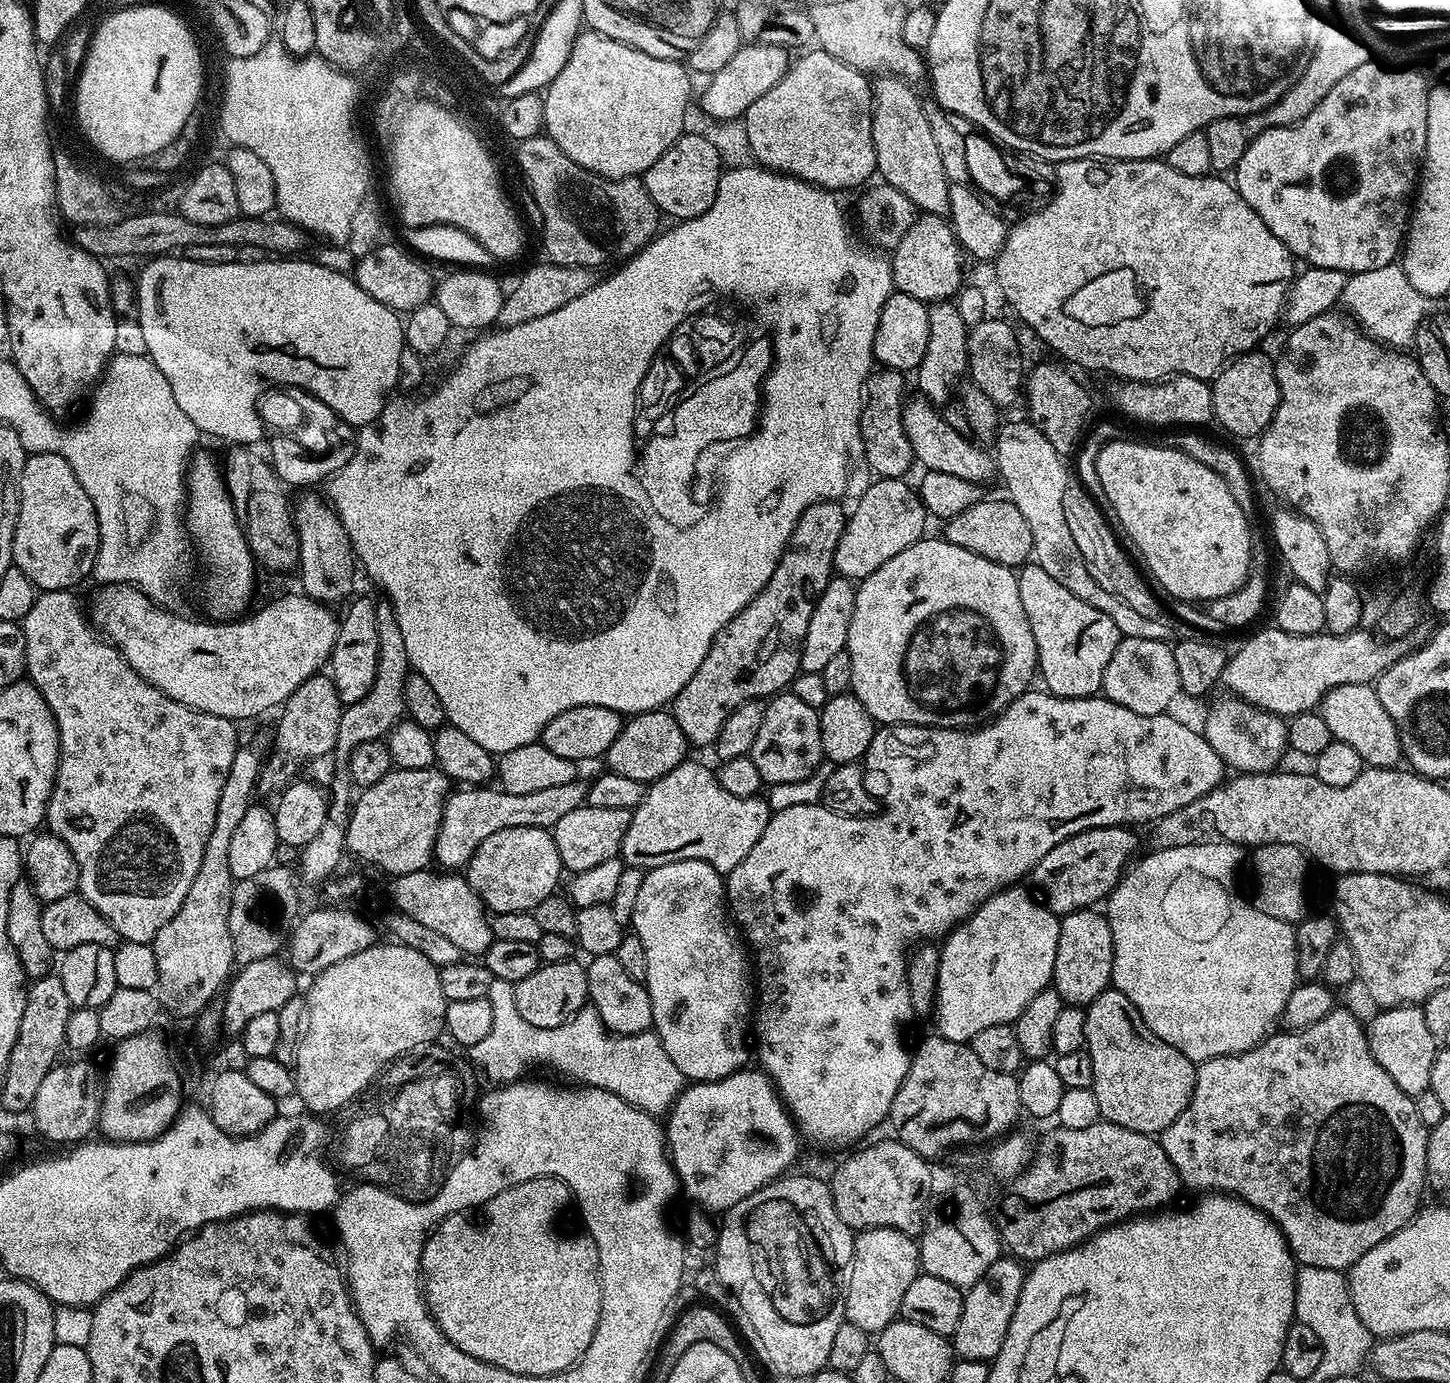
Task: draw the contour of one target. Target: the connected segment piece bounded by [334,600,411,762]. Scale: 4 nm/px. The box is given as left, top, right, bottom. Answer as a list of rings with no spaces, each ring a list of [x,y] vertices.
[[[387,600],[379,601],[375,608],[375,618],[378,621],[378,671],[374,676],[374,686],[366,698],[362,702],[347,705],[342,711],[334,751],[335,758],[340,759],[340,762],[347,761],[352,750],[362,742],[385,737],[405,715],[405,682],[411,671],[406,642],[403,641],[402,630],[399,629],[391,603]]]

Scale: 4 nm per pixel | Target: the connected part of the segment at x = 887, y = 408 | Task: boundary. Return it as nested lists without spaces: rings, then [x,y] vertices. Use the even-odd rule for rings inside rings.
[[[881,367],[868,375],[864,384],[864,409],[860,419],[864,461],[869,469],[880,478],[904,478],[909,474],[908,467],[913,467],[914,457],[910,438],[906,438],[904,429],[904,396],[905,373],[892,368]]]

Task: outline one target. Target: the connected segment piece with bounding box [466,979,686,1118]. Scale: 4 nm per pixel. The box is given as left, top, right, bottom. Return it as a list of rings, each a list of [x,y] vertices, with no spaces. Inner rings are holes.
[[[492,979],[487,995],[494,1013],[490,1034],[466,1052],[466,1056],[493,1080],[493,1085],[507,1086],[519,1081],[527,1068],[545,1064],[573,1076],[576,1079],[573,1081],[581,1085],[604,1088],[651,1116],[660,1118],[672,1111],[672,1105],[684,1091],[686,1081],[682,1070],[670,1062],[670,1054],[666,1054],[655,1031],[639,1032],[634,1036],[610,1034],[598,1010],[591,1006],[584,1007],[578,1015],[562,1022],[562,1026],[534,1026],[518,1014],[518,1006],[512,997],[513,987],[505,980]]]

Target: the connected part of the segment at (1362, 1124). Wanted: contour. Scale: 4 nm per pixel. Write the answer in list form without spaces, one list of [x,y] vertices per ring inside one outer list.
[[[1336,1006],[1312,1026],[1296,1031],[1283,1031],[1277,1031],[1245,1052],[1199,1061],[1196,1064],[1194,1094],[1186,1110],[1182,1110],[1182,1114],[1178,1114],[1178,1118],[1174,1118],[1174,1122],[1170,1122],[1170,1126],[1159,1133],[1158,1139],[1162,1150],[1166,1150],[1166,1158],[1170,1158],[1174,1170],[1187,1187],[1189,1184],[1192,1188],[1204,1188],[1200,1190],[1207,1190],[1212,1194],[1237,1196],[1270,1217],[1288,1240],[1288,1247],[1291,1248],[1297,1265],[1347,1270],[1354,1262],[1358,1262],[1358,1258],[1362,1258],[1362,1254],[1366,1254],[1366,1250],[1378,1246],[1378,1242],[1390,1238],[1390,1234],[1412,1223],[1421,1207],[1420,1195],[1426,1192],[1426,1142],[1429,1128],[1422,1122],[1422,1118],[1418,1118],[1415,1099],[1406,1095],[1398,1082],[1394,1082],[1394,1078],[1390,1078],[1390,1074],[1386,1074],[1386,1070],[1378,1066],[1368,1045],[1365,1025],[1362,1020],[1360,1024],[1354,1013]]]

